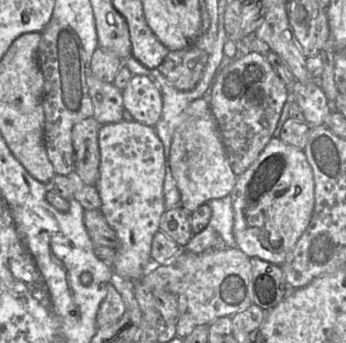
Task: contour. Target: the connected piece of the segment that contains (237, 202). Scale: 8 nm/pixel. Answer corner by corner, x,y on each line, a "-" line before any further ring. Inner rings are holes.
273,137
254,163
237,177
230,196
234,211
233,234
237,248
250,258
259,258
280,266
307,228
314,209
313,174
303,150

